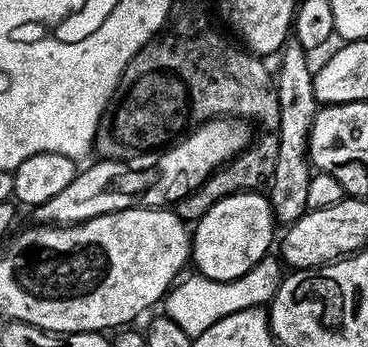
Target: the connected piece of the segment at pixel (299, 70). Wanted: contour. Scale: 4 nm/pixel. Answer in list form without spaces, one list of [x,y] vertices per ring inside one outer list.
[[[288,41],[278,55],[279,71],[273,74],[275,95],[279,97],[279,120],[277,133],[279,136],[279,151],[277,152],[277,168],[269,183],[271,207],[275,213],[275,221],[279,224],[295,222],[306,214],[307,197],[309,196],[309,180],[313,173],[311,159],[307,156],[307,141],[311,125],[315,119],[317,103],[313,92],[313,66],[307,63],[308,51],[301,43]]]

